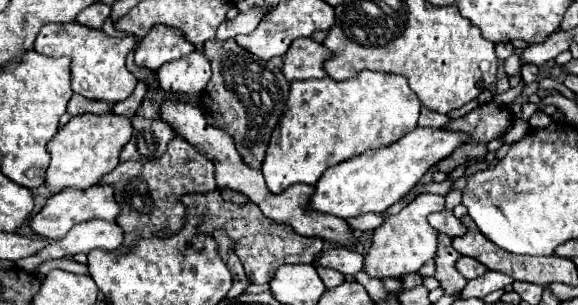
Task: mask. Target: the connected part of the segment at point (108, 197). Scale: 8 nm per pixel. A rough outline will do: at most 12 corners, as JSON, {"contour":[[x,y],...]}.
{"contour":[[114,186],[64,188],[30,220],[60,240],[90,218],[116,220]]}

